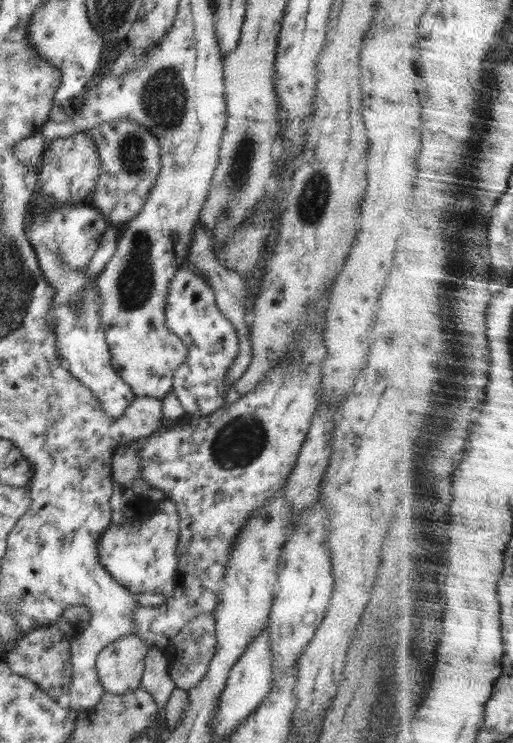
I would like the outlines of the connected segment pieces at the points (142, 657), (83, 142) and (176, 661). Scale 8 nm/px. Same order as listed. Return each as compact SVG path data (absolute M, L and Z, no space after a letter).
M134 634L122 636L100 651L96 669L106 691L123 695L140 687L149 652L140 637Z
M74 132L66 138L46 142L42 161L37 169L38 191L54 197L56 204L82 204L82 198L94 192L101 164L94 140L85 132Z
M198 613L171 639L168 657L169 675L177 687L187 691L204 679L204 675L208 672L208 667L214 657L217 643L215 622L214 613Z

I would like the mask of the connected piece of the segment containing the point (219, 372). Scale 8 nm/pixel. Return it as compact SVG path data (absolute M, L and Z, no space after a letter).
M181 267L172 276L172 282L170 282L168 292L166 293L168 293L168 296L166 296L166 306L164 306L166 327L176 334L176 336L179 336L187 346L186 360L174 372L172 393L178 398L187 417L213 414L216 410L223 407L227 393L233 397L231 389L234 382L225 379L229 376L228 370L234 364L239 351L239 338L237 337L236 330L222 316L222 312L218 310L214 292L207 285L207 282L202 276L199 276L188 267Z

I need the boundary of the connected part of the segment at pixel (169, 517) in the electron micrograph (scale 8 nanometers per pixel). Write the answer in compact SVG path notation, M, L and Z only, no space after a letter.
M164 498L154 507L154 513L130 520L121 526L111 525L98 537L98 562L131 593L166 595L170 598L177 587L178 536L180 518L172 500Z

